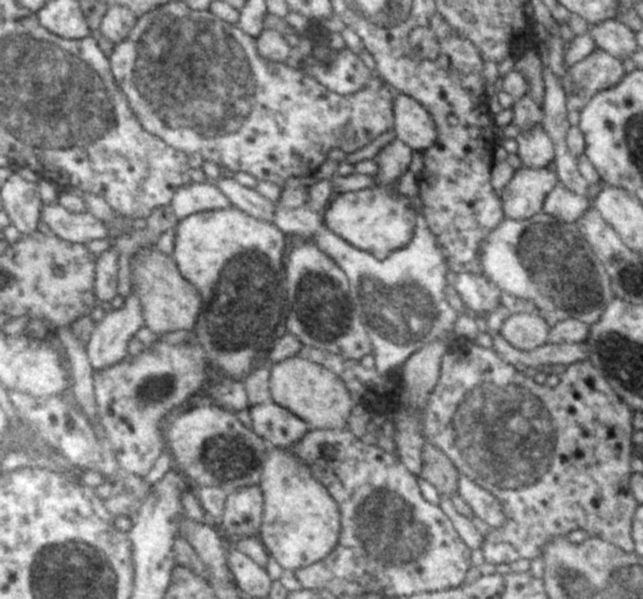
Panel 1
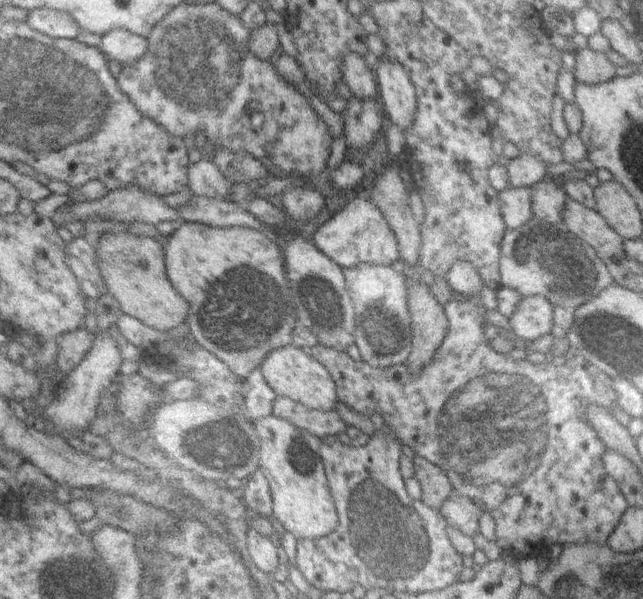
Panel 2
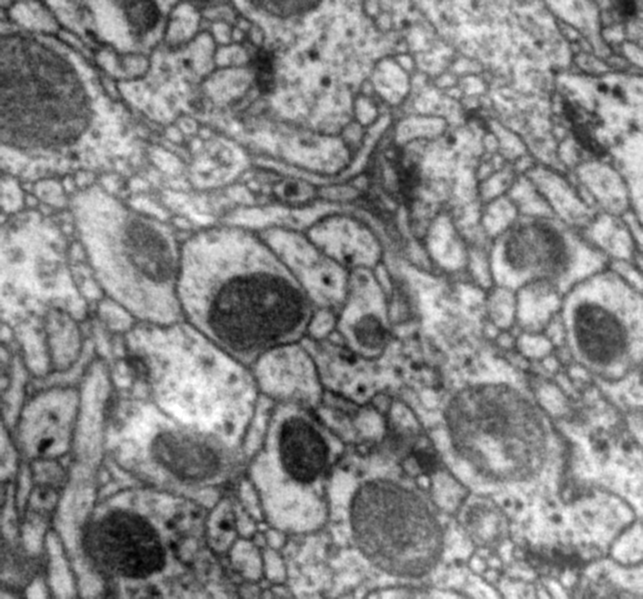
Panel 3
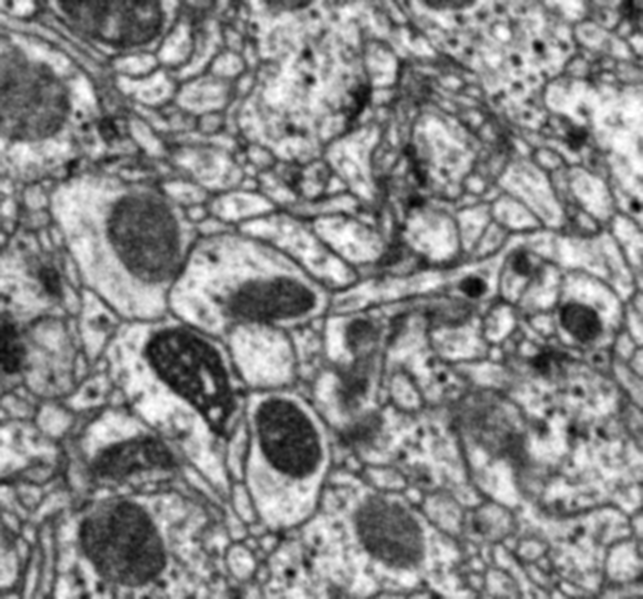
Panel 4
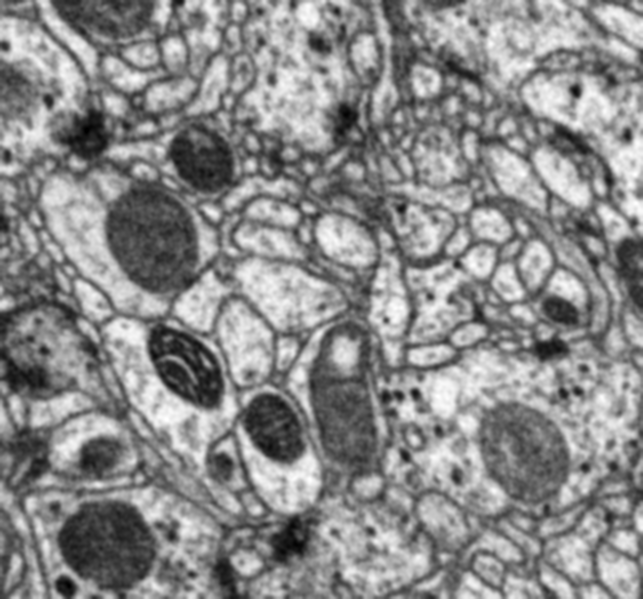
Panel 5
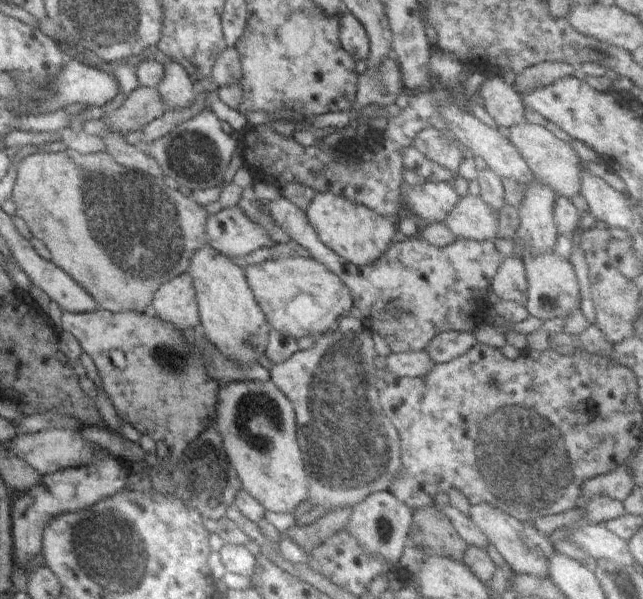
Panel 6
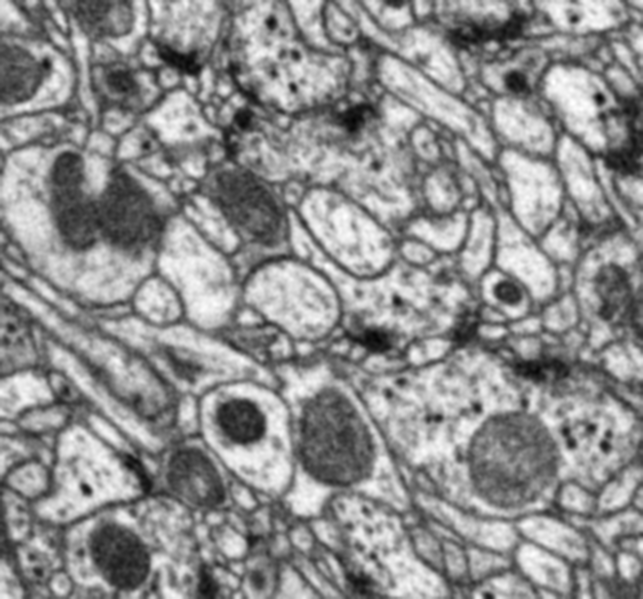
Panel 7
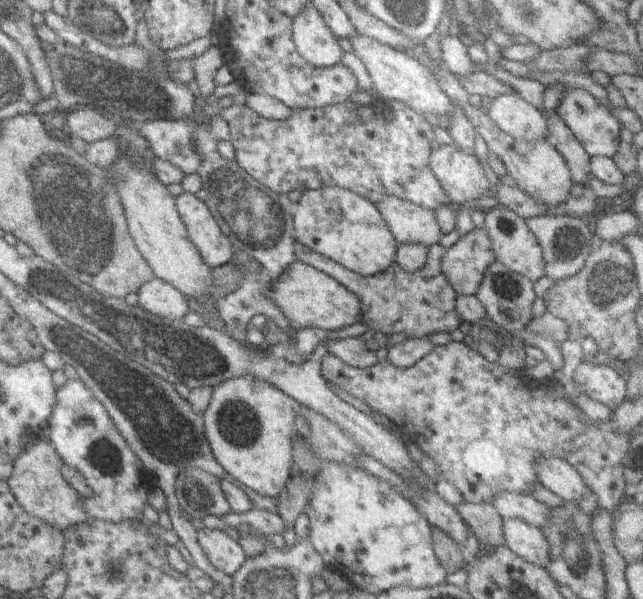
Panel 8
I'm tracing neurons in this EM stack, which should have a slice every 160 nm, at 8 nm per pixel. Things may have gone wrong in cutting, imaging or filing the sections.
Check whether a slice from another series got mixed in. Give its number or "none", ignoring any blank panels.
none

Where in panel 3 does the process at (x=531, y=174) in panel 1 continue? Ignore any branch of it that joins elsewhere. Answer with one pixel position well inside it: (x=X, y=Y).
(x=500, y=214)

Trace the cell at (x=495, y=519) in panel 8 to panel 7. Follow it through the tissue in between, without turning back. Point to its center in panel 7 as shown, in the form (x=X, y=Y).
(x=481, y=564)

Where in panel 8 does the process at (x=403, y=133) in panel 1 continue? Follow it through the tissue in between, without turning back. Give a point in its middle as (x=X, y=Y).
(x=328, y=7)

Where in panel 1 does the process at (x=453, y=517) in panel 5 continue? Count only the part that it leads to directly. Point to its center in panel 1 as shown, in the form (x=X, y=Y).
(x=443, y=474)

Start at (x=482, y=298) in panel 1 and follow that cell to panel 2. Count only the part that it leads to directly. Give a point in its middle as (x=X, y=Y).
(x=462, y=276)

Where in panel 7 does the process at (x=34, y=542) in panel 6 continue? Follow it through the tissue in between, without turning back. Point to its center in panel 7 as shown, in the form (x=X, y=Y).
(x=92, y=474)

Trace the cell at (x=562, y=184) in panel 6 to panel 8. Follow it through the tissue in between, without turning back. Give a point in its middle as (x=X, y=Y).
(x=515, y=116)

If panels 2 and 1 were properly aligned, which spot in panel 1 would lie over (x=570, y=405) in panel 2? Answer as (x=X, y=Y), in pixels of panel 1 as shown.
(x=574, y=418)

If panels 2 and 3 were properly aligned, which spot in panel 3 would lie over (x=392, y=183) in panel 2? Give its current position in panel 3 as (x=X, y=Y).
(x=383, y=180)

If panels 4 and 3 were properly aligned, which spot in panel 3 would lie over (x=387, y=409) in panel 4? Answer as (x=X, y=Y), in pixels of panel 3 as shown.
(x=386, y=408)

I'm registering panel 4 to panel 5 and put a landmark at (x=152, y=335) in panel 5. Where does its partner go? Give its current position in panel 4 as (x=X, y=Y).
(x=141, y=335)

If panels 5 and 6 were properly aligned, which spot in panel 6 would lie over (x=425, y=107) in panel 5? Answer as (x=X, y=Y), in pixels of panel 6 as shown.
(x=426, y=100)

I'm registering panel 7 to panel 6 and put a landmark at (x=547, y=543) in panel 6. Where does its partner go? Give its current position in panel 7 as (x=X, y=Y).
(x=538, y=549)

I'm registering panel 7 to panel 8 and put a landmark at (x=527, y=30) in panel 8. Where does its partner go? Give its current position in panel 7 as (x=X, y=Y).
(x=524, y=15)

